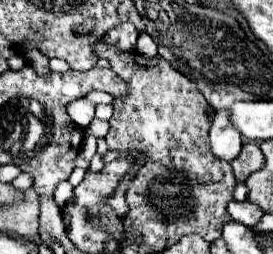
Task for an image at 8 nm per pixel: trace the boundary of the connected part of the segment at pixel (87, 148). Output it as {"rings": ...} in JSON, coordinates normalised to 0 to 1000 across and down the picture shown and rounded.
{"rings":[[[322,535],[289,594],[300,622],[330,634],[348,610],[355,587],[355,547],[341,535]]]}

